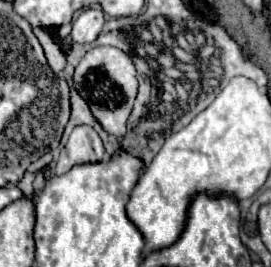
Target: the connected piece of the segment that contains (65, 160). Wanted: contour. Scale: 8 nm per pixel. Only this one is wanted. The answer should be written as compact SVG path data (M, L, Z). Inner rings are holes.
M76 126L64 146L64 154L60 154L56 162L56 176L68 172L72 166L86 162L102 162L104 160L104 144L100 136L90 126Z

